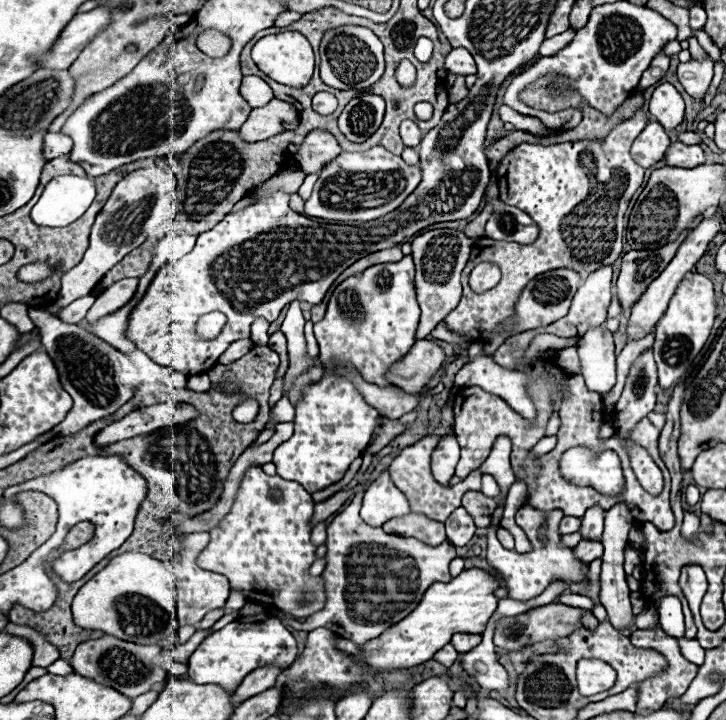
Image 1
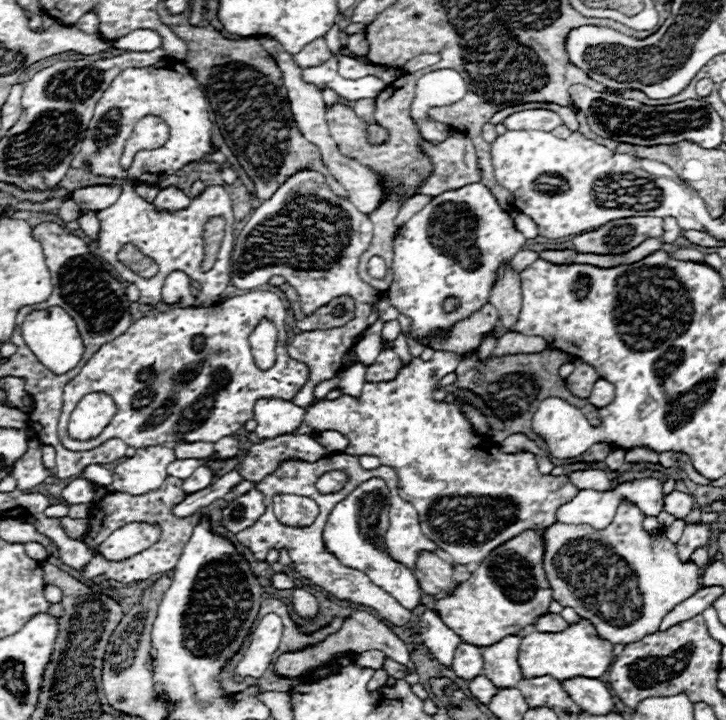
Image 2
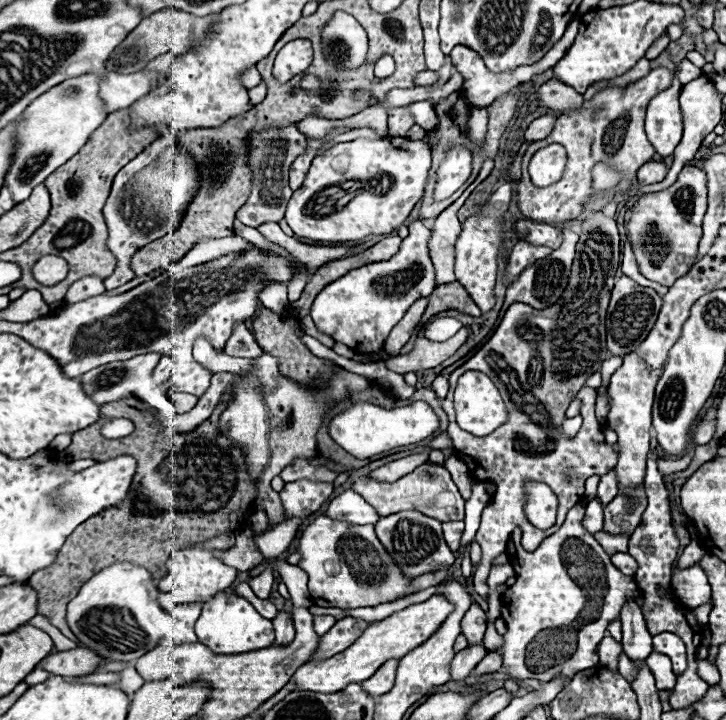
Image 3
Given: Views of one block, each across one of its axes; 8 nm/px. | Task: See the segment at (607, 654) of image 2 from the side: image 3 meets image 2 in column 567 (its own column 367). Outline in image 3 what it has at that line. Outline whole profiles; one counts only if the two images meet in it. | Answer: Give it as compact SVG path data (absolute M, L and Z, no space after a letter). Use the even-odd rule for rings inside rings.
M436 594L436 596L428 598L426 602L412 604L380 622L368 626L362 632L362 636L352 646L348 646L344 652L338 652L324 660L310 660L304 666L300 666L294 674L296 690L332 694L332 692L344 690L352 682L360 684L360 682L368 680L370 676L374 676L374 672L386 660L406 656L412 648L420 646L428 636L432 636L432 632L436 632L436 628L442 624L442 620L444 620L444 616L448 616L448 612L452 612L452 604L448 600L444 600L444 596Z

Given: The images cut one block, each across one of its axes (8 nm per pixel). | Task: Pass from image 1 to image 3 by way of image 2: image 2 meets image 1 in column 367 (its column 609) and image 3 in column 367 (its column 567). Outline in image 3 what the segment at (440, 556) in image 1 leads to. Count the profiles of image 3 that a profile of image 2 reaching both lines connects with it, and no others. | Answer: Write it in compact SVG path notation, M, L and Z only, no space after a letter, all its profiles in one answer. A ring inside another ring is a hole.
M318 516L298 536L296 554L300 554L298 566L310 576L308 588L316 606L352 610L394 602L410 594L408 586L412 580L400 576L400 568L392 564L392 558L388 558L388 552L376 540L372 524L344 524Z

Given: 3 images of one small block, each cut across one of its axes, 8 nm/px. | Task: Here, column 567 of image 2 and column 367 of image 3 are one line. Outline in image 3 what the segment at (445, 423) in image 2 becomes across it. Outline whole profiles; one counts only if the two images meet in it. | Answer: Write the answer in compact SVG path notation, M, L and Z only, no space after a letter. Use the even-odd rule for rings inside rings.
M432 462L418 466L414 472L402 476L396 482L378 482L368 476L362 476L352 484L350 490L358 492L368 504L372 504L380 516L396 514L402 510L418 510L424 516L434 518L438 522L464 520L464 500L456 488L456 484L452 482L452 478L444 466L438 466Z

